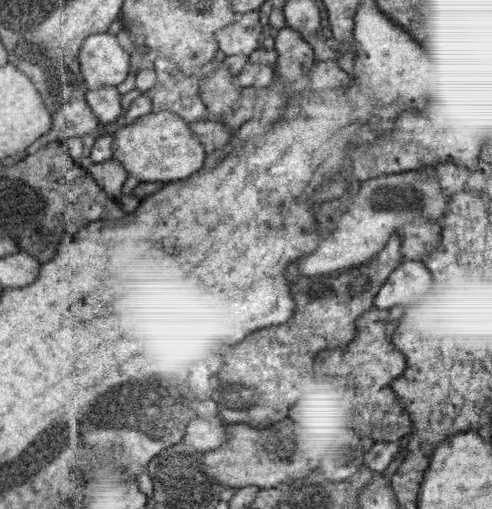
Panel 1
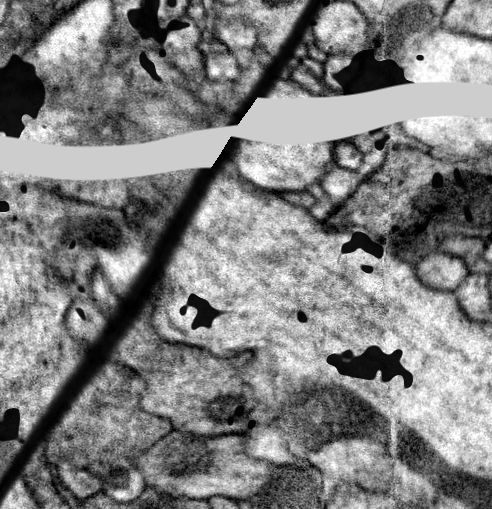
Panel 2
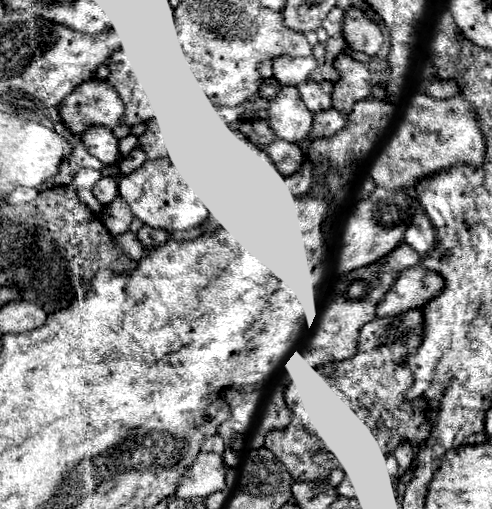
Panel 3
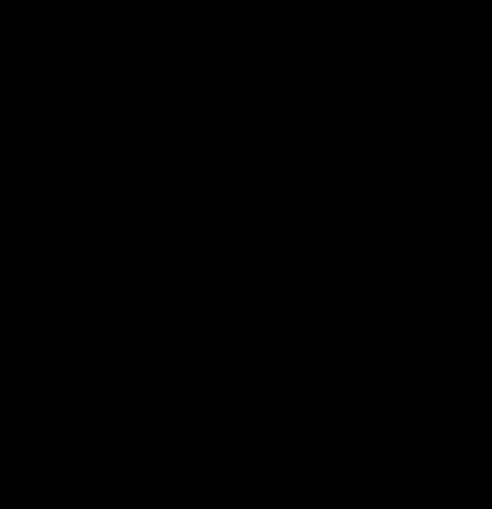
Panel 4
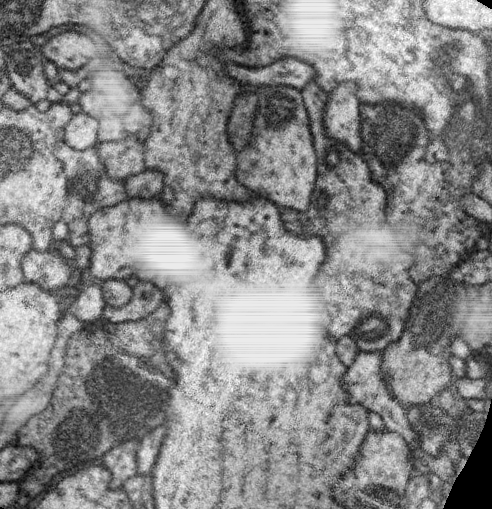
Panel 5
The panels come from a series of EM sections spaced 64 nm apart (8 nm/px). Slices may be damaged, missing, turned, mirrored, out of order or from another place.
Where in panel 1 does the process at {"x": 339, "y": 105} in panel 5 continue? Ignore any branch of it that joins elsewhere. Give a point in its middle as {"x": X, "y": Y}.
{"x": 412, "y": 284}

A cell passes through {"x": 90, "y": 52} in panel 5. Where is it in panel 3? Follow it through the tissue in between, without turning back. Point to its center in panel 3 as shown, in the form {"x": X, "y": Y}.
{"x": 363, "y": 35}

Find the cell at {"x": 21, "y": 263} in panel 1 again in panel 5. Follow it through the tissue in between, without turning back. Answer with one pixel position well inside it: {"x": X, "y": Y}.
{"x": 147, "y": 452}

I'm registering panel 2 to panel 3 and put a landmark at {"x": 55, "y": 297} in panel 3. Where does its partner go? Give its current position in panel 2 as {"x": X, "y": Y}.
{"x": 410, "y": 252}

